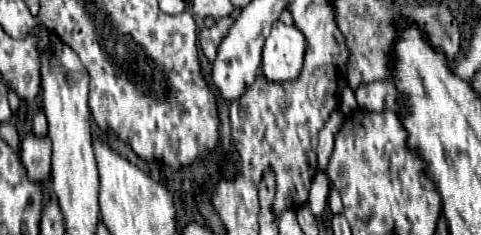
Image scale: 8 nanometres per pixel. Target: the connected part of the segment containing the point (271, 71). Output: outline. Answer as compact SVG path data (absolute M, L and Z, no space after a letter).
M274 23L262 49L262 73L268 81L292 81L300 75L306 51L304 35L292 25Z

